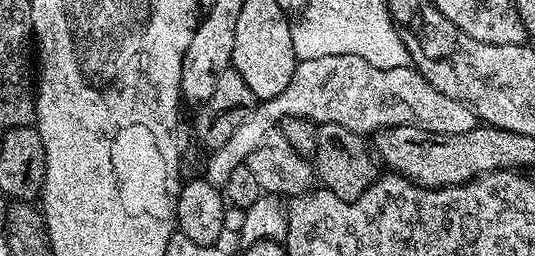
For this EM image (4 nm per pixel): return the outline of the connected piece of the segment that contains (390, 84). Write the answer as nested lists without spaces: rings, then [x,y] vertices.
[[[327,55],[323,59],[307,59],[298,61],[295,75],[291,75],[291,83],[287,83],[284,91],[279,91],[275,99],[254,104],[247,119],[231,131],[231,139],[227,139],[223,147],[209,153],[204,180],[224,187],[231,171],[246,164],[251,151],[265,144],[274,132],[273,125],[288,117],[302,117],[317,125],[339,123],[339,127],[347,127],[362,135],[372,135],[379,129],[400,125],[443,135],[463,135],[479,125],[479,118],[470,105],[451,99],[451,95],[443,95],[443,91],[435,91],[435,87],[409,65],[390,69],[371,67],[371,63],[367,63],[367,59],[359,59],[359,55]]]

